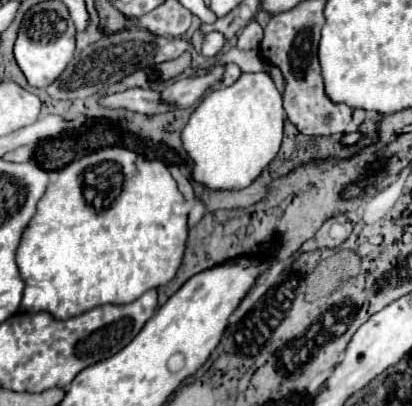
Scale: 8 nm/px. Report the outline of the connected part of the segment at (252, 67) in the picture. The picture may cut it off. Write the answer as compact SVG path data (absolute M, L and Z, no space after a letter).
M229 49L227 53L223 53L213 65L223 65L223 63L237 63L239 69L243 73L259 73L259 71L265 71L269 75L273 75L273 67L269 67L263 57L259 55L257 49L251 49L251 51L241 51L241 49Z

